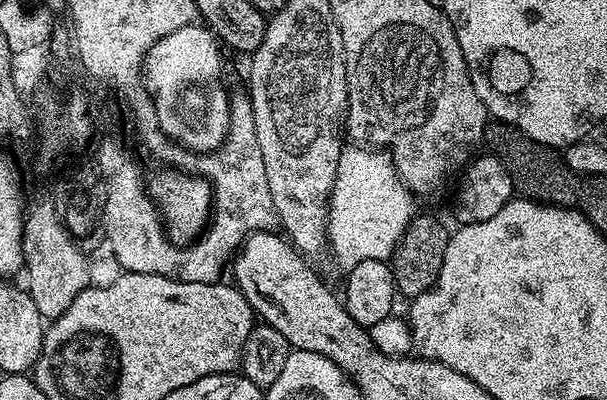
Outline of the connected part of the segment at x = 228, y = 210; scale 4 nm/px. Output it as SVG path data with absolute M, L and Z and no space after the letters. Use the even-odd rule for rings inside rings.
M243 94L234 95L230 101L231 124L227 127L222 148L194 157L194 171L211 184L213 207L201 238L190 246L180 246L175 242L167 244L169 236L164 221L145 184L135 184L131 172L111 172L111 188L115 188L115 196L111 196L111 204L101 204L101 219L106 243L111 243L111 252L123 272L157 274L181 282L217 284L224 279L223 267L232 263L248 236L255 232L269 232L276 227L273 194L269 194L265 158L261 158L261 146L257 146L251 99Z

